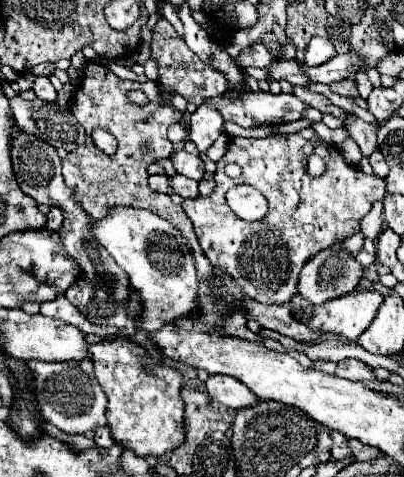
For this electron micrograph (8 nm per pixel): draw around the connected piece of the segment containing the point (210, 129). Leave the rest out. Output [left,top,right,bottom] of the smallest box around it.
[188,103,224,153]

